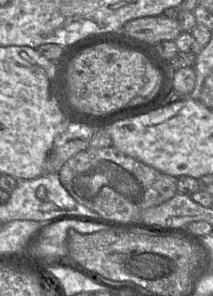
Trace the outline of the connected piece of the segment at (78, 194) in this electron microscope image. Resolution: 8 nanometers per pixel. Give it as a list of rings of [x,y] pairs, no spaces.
[[[113,146],[105,148],[88,147],[79,152],[62,166],[59,177],[62,185],[78,203],[98,213],[97,217],[121,225],[147,224],[140,220],[141,213],[148,208],[168,201],[178,193],[176,177],[164,174],[141,161],[124,155]]]

